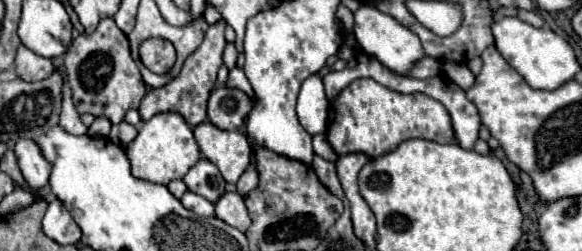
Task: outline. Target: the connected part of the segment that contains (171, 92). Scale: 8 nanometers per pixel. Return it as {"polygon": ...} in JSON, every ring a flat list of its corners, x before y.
{"polygon":[[223,20,211,24,207,34,205,34,203,44,199,46,199,50,195,50,189,56,189,60,185,62,181,74,177,78,173,78,169,84,165,84,161,88,153,88,153,90,147,92,147,96,143,98,143,102,139,106,139,114,141,114,143,120,149,120,159,112,177,112,177,114,181,114,185,118,185,122,191,128,195,128,197,124,207,120,207,98,209,98,209,94,211,94,211,90,215,86,217,70,223,64,221,62,221,54,223,54,223,48,225,48,223,32,225,32,225,22]]}

